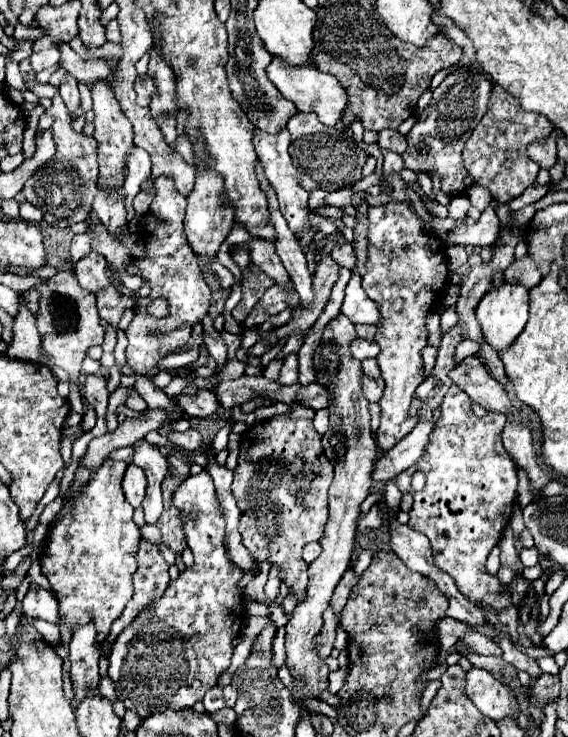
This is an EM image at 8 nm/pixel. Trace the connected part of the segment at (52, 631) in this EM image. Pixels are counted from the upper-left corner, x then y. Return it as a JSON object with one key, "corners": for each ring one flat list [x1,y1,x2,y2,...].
{"corners":[[29,618,29,622,33,622,33,626,37,626,37,628,39,628,41,636,43,636,45,640,49,640,53,646,61,642,61,632,59,632,57,624,49,624,49,622,41,620,41,618,37,618,37,620,35,620,35,618]]}

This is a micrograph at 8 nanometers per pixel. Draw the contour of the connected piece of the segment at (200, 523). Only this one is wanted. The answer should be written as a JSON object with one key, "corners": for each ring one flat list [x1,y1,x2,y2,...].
{"corners":[[203,470,183,480,173,494,173,506,183,514,183,530,195,562,179,572,179,578,167,586,163,598,157,598,153,606,147,606,141,616,137,616,131,626,117,636,109,654,109,676,115,682,117,698,125,704,125,708,135,710,141,718,153,712,163,712,165,708,191,708,195,702,203,700,205,692,217,684,221,672,229,668,235,648,233,642,239,638,245,622,243,594,237,588,243,572,237,570,225,556,225,516,221,514,221,506,217,506,217,494,209,472]]}

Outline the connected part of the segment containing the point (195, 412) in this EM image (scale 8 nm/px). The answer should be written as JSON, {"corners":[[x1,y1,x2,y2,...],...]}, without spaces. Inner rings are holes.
{"corners":[[197,390,197,394,177,394,175,400,187,416,197,416,197,418,211,416,219,408,211,390]]}

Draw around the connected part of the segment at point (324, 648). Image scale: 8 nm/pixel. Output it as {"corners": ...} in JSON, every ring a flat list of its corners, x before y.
{"corners":[[329,606,325,610,325,624,321,630,321,638,319,638,319,656,327,658,333,650,333,642,335,642,335,634,337,634,337,626,339,626,339,618,335,614,335,610]]}

